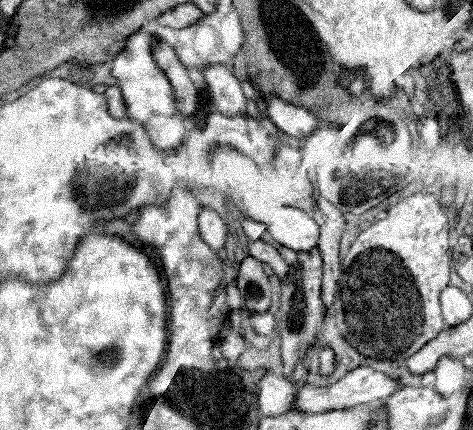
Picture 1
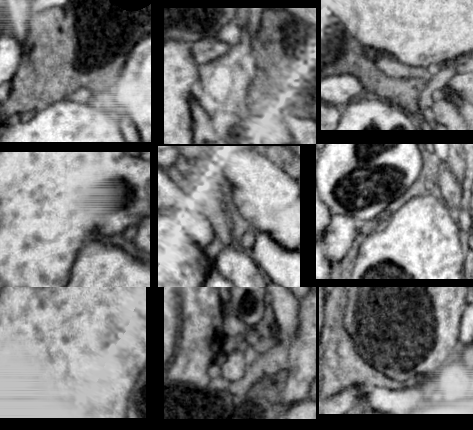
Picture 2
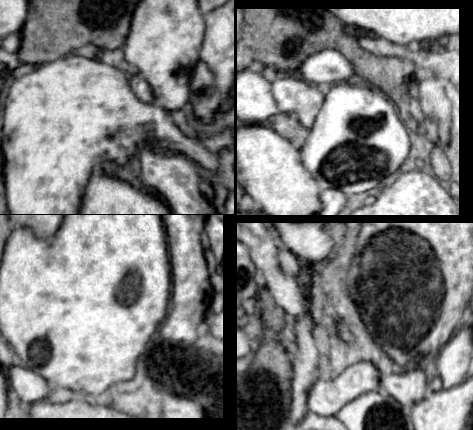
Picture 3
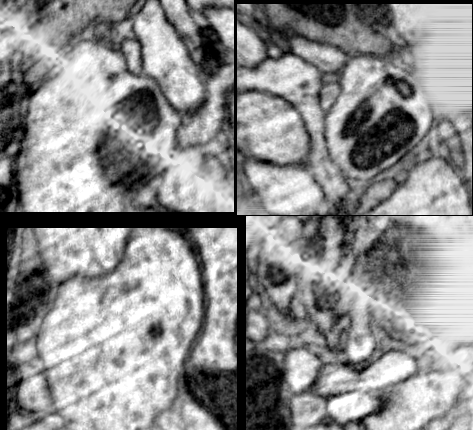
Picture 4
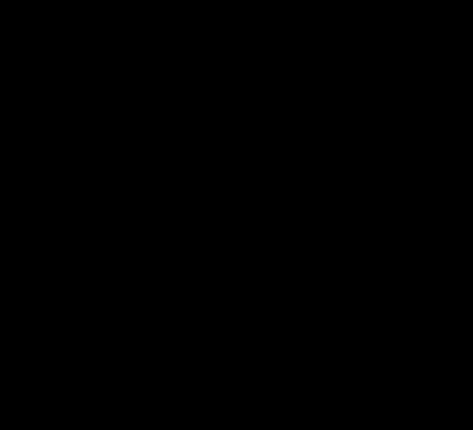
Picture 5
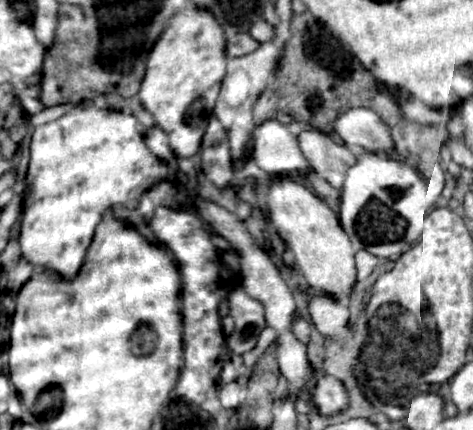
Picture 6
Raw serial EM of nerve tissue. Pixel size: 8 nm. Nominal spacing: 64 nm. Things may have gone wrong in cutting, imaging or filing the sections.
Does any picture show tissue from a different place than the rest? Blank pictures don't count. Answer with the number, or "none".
none

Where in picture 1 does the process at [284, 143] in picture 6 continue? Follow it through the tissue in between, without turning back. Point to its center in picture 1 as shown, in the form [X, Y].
[226, 94]

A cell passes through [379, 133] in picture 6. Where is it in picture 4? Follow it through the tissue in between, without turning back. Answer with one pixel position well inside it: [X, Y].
[329, 58]

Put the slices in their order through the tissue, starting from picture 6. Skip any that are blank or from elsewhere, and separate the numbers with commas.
6, 3, 2, 1, 4

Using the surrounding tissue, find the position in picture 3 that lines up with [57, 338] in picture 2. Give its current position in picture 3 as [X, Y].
[67, 298]

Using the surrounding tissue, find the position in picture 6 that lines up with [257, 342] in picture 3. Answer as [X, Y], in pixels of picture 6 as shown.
[245, 394]

